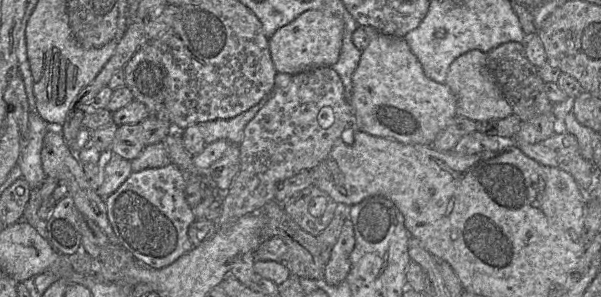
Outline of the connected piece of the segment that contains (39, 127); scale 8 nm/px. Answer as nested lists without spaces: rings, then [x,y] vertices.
[[[30,111],[29,131],[23,140],[18,165],[31,189],[39,189],[46,179],[42,167],[41,151],[46,133],[51,129],[36,111]]]

